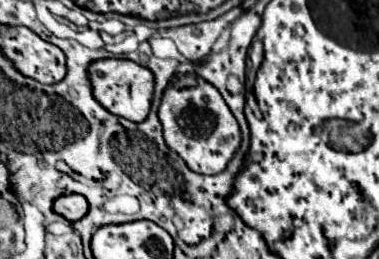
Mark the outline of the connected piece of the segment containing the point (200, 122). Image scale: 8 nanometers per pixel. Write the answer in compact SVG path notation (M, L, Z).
M195 77L193 87L167 87L159 107L159 119L163 123L165 143L177 151L195 173L213 175L225 171L227 163L239 149L241 131L237 119L219 91L201 77Z

